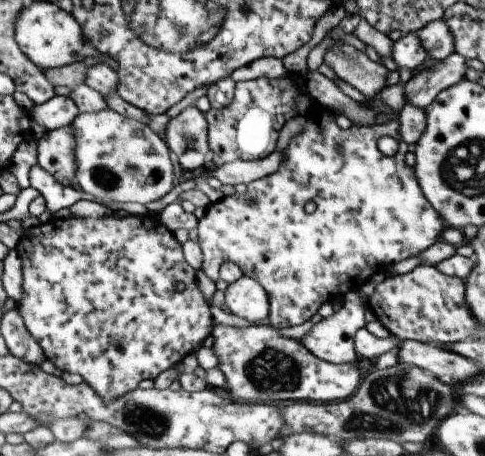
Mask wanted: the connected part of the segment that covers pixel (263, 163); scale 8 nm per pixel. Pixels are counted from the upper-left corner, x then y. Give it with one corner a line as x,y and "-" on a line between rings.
273,151
264,159
236,160
217,166
213,171
208,172
208,175
217,178
223,185
247,185
270,174
275,174
283,161
282,153

